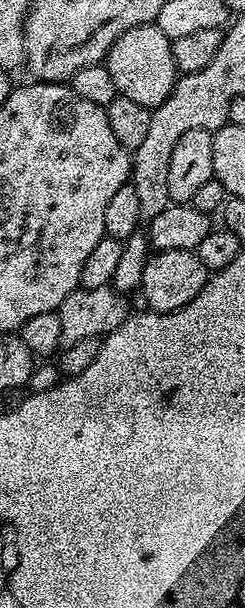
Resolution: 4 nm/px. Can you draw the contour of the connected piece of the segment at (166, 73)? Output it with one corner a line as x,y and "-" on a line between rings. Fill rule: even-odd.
153,22
133,26
113,42
105,63
120,96
133,98
133,102
152,110
166,102
177,79
171,42

